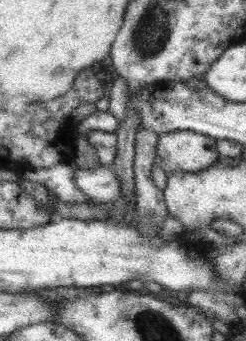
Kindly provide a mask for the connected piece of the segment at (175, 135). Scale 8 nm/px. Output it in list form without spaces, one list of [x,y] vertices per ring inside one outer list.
[[[190,130],[163,133],[156,149],[156,164],[167,174],[207,169],[221,160],[215,141]]]

